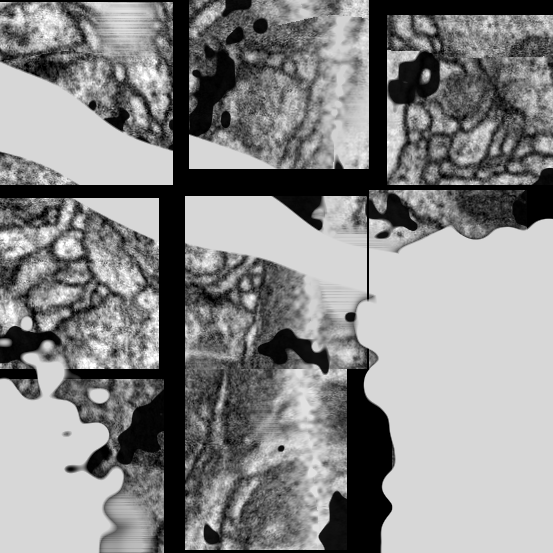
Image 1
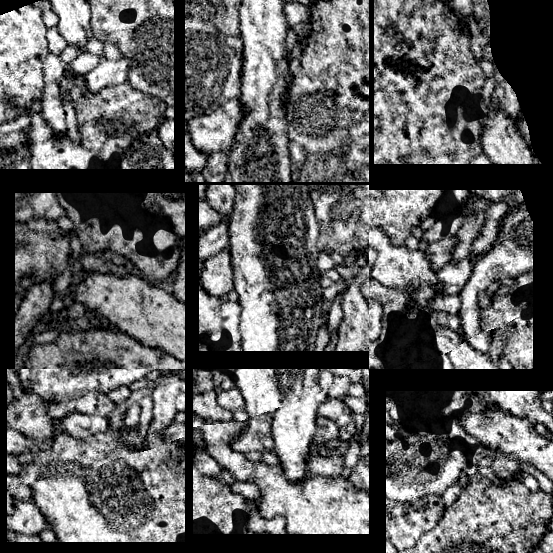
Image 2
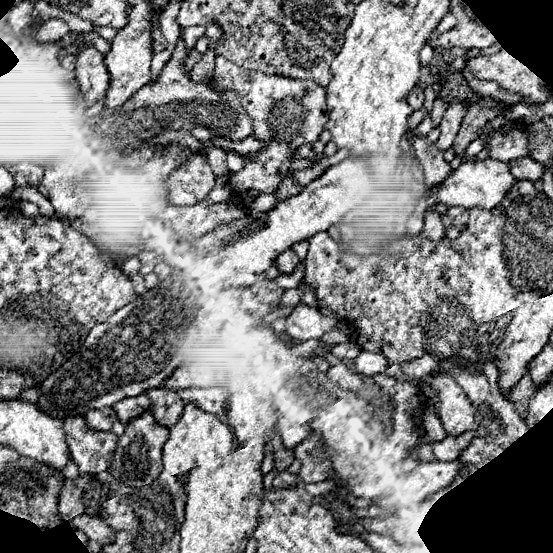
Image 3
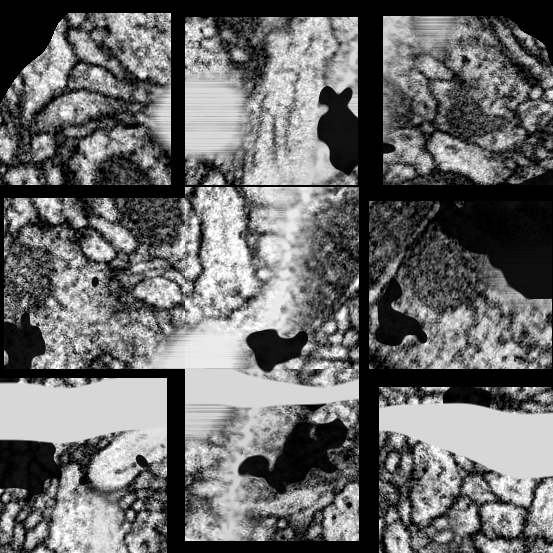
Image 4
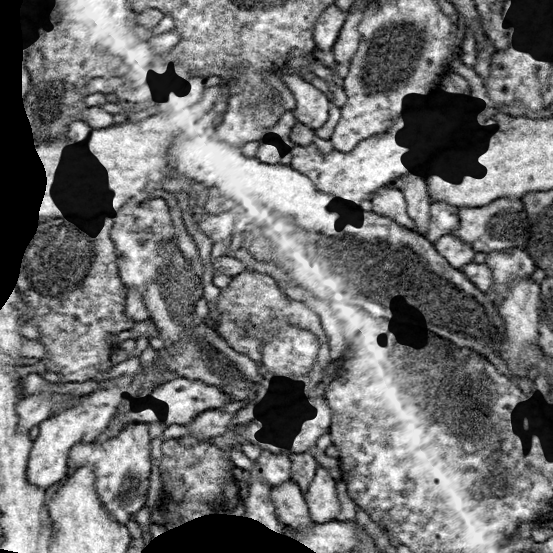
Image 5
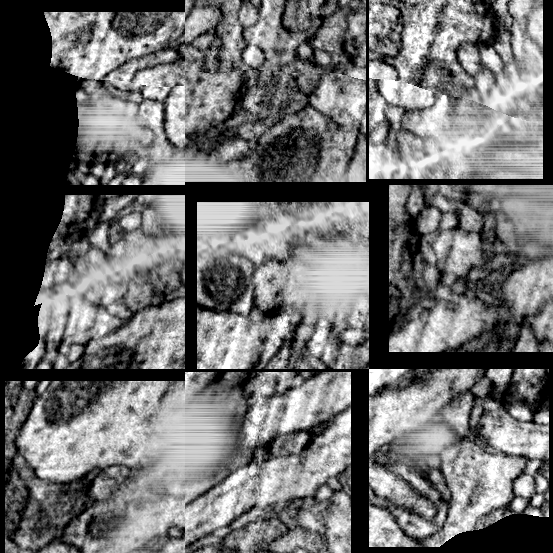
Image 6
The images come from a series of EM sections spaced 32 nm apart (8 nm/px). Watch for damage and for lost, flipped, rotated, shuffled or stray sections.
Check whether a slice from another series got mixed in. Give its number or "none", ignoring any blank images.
6

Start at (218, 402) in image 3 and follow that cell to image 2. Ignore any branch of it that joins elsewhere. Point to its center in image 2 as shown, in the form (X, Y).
(210, 242)

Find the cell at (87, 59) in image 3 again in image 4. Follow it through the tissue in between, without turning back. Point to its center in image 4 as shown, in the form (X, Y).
(397, 549)

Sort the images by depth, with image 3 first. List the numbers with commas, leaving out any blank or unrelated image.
3, 4, 5, 1, 2

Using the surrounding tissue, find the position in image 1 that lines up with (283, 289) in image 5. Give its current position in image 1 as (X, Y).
(292, 136)

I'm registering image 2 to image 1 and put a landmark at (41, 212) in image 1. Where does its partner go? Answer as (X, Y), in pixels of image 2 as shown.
(494, 299)

